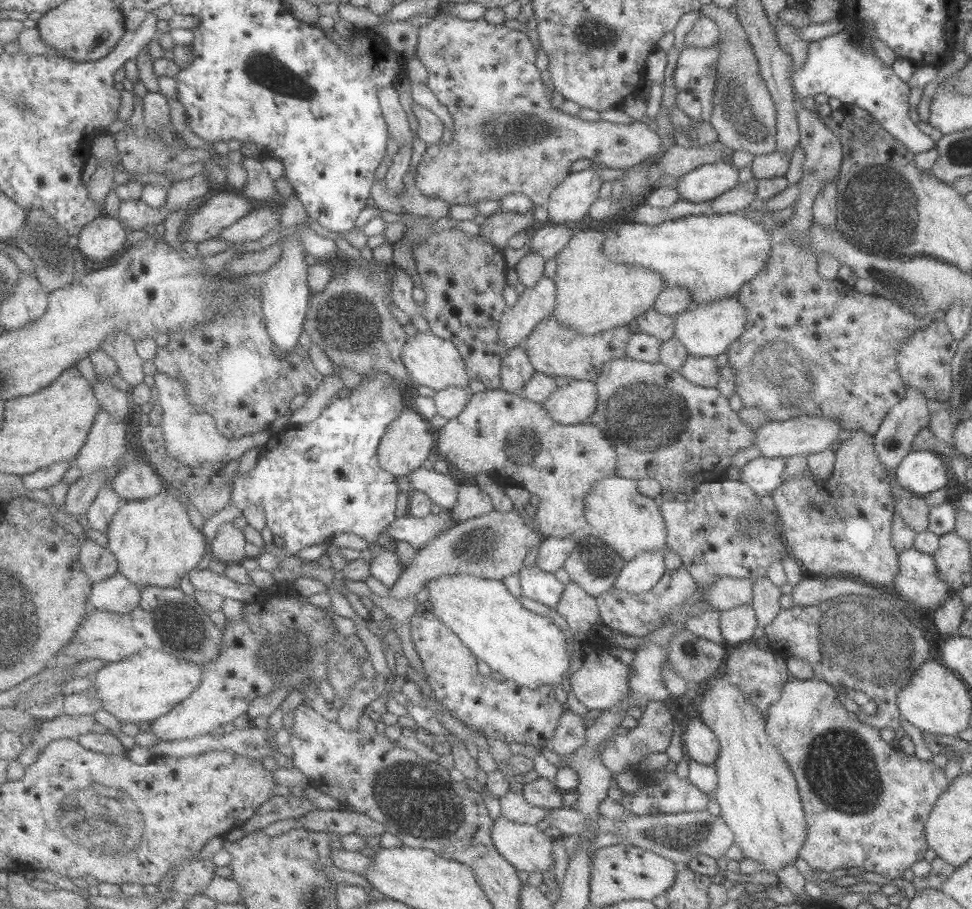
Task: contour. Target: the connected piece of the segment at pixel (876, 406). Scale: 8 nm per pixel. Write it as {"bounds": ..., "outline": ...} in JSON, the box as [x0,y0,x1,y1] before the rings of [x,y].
{"bounds":[725,108,935,435],"outline":[[[799,108],[796,110],[796,122],[799,130],[799,149],[804,152],[805,157],[801,167],[801,178],[797,182],[797,188],[800,189],[797,200],[792,204],[794,208],[793,216],[789,221],[780,224],[780,226],[770,226],[765,224],[765,230],[767,236],[769,236],[769,258],[766,260],[765,266],[755,275],[751,280],[748,280],[737,292],[737,298],[742,304],[742,307],[746,308],[746,321],[744,324],[743,332],[726,348],[725,354],[727,354],[727,364],[734,368],[735,375],[735,389],[734,393],[739,396],[743,407],[755,407],[763,412],[768,421],[780,421],[787,420],[794,416],[824,416],[825,418],[838,420],[840,427],[845,430],[855,431],[862,430],[869,435],[875,434],[882,418],[887,414],[889,408],[896,405],[903,396],[905,396],[906,386],[902,381],[901,375],[898,374],[898,368],[896,363],[896,354],[898,348],[918,329],[923,328],[927,324],[931,324],[935,318],[931,315],[923,315],[918,317],[916,314],[905,310],[897,302],[885,298],[884,296],[877,294],[867,294],[857,292],[841,279],[835,280],[823,280],[819,273],[816,271],[817,258],[813,255],[813,251],[805,249],[801,245],[801,238],[807,236],[808,228],[813,222],[812,220],[812,206],[814,203],[815,195],[829,182],[836,182],[839,176],[838,169],[841,163],[841,146],[837,142],[837,138],[825,127],[825,124],[821,122],[821,119],[817,118],[813,112],[809,112],[807,108]]]}

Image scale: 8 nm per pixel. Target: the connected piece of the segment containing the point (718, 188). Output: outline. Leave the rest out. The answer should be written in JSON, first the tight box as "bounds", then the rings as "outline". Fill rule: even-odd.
{"bounds":[675,162,738,203],"outline":[[[730,162],[705,164],[675,179],[678,195],[692,203],[711,201],[738,184],[738,170]]]}

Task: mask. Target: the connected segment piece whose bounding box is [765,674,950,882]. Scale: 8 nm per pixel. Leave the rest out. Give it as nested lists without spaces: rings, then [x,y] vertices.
[[[789,674],[788,679],[782,686],[781,694],[766,710],[765,730],[769,739],[772,740],[771,743],[774,744],[779,754],[785,758],[785,762],[793,773],[804,812],[806,835],[801,848],[798,850],[798,857],[802,858],[812,870],[815,869],[822,873],[831,873],[831,871],[837,869],[846,869],[852,872],[853,869],[861,867],[864,871],[876,873],[887,879],[888,882],[893,882],[895,879],[902,877],[903,872],[909,869],[911,864],[924,860],[925,850],[928,849],[928,846],[924,839],[923,825],[937,797],[949,786],[950,781],[945,777],[943,768],[937,767],[931,760],[921,760],[914,754],[906,755],[899,748],[894,749],[889,743],[881,740],[877,728],[868,726],[867,722],[859,721],[854,713],[843,709],[837,699],[838,694],[838,690],[835,690],[834,686],[824,680],[815,678],[797,679]]]

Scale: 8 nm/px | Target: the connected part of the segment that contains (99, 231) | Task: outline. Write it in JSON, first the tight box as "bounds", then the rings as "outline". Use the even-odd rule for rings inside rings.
{"bounds":[78,213,127,262],"outline":[[[105,213],[99,215],[78,236],[81,253],[93,261],[103,262],[126,250],[127,230],[124,222]]]}

